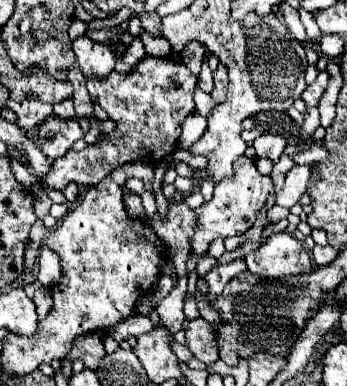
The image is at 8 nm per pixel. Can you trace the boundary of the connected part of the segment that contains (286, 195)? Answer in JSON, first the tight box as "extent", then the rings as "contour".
{"extent":[277,166,311,208],"contour":[[[293,166],[293,170],[285,178],[285,188],[277,194],[277,204],[285,208],[291,208],[293,204],[297,204],[307,190],[309,176],[311,176],[309,166]]]}

